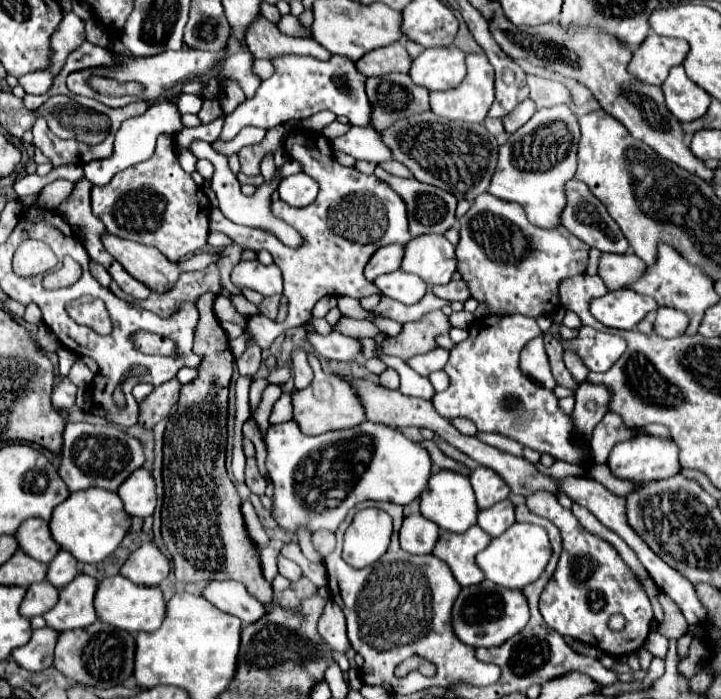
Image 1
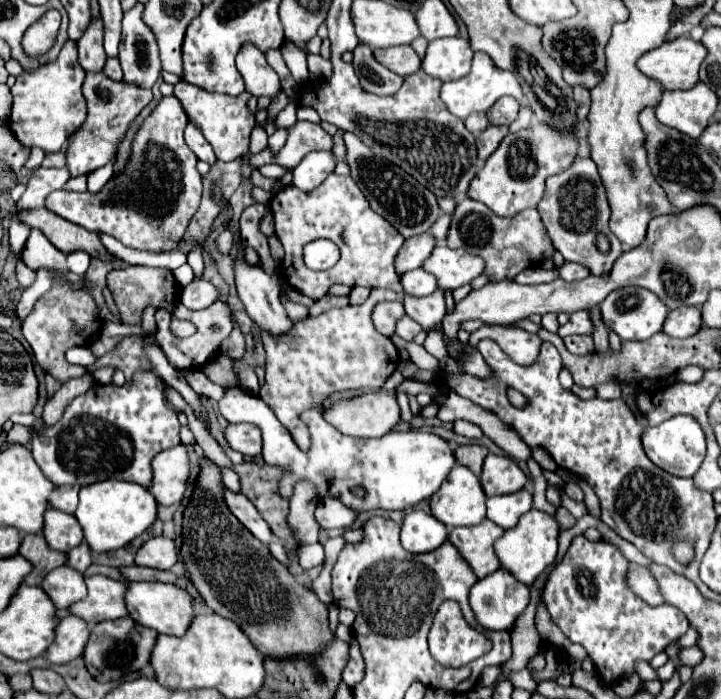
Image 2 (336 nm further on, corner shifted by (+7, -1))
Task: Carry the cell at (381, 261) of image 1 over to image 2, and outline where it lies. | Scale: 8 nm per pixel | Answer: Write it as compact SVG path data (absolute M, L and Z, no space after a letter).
M420 234L404 240L398 256L396 256L396 272L404 274L408 270L420 268L422 262L430 256L432 248L436 246L436 240L432 240L430 234Z

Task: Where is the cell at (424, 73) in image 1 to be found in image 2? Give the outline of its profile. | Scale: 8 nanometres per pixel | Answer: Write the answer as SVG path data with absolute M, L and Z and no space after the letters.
M460 36L438 38L428 44L426 56L422 60L422 70L442 82L458 80L470 72L472 48L468 40Z

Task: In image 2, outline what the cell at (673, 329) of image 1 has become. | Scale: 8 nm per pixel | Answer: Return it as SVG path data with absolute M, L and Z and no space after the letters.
M682 306L668 312L662 330L672 338L688 338L696 334L700 326L702 326L700 310L693 306Z

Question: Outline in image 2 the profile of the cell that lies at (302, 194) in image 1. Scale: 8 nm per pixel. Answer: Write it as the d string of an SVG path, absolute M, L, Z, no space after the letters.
M310 152L304 160L292 170L292 186L302 192L316 190L326 176L334 170L334 154L332 152Z

